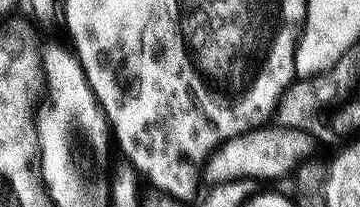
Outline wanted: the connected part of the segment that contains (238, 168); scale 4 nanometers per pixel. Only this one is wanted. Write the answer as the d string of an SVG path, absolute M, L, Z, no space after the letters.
M280 127L248 129L243 135L235 135L210 153L203 164L203 181L206 186L231 183L232 180L253 178L264 183L268 177L288 178L293 170L310 156L315 145L314 137L303 131Z

